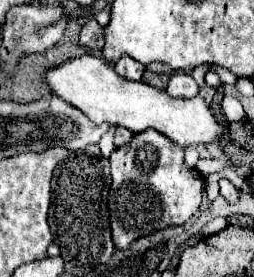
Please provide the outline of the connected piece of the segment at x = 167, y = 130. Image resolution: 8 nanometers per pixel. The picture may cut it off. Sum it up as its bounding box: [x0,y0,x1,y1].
[45,55,223,147]

